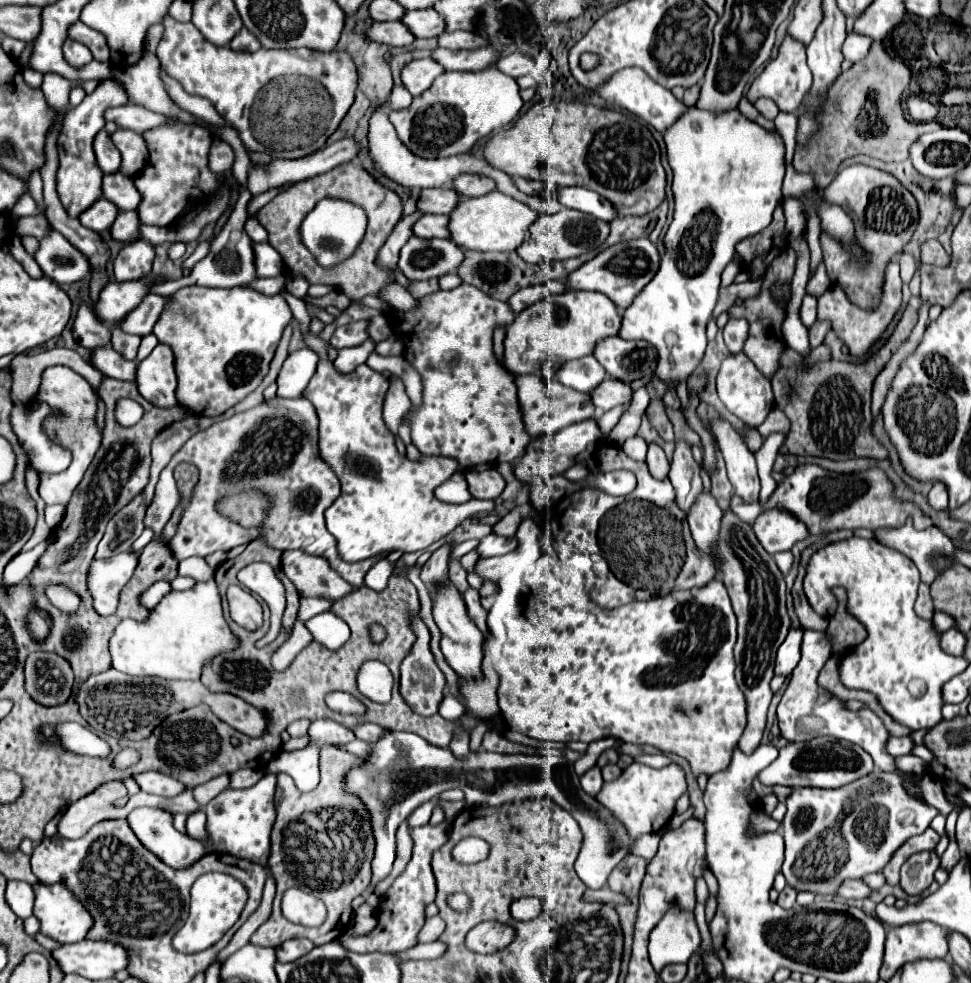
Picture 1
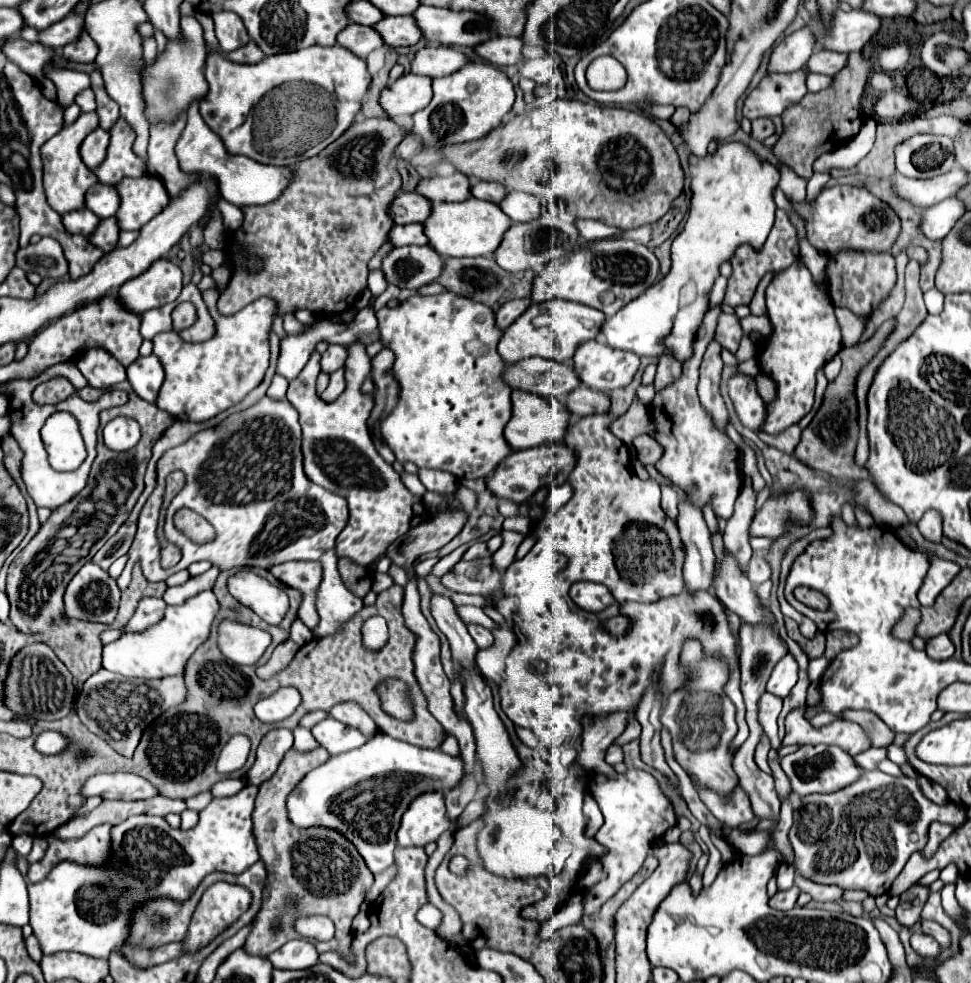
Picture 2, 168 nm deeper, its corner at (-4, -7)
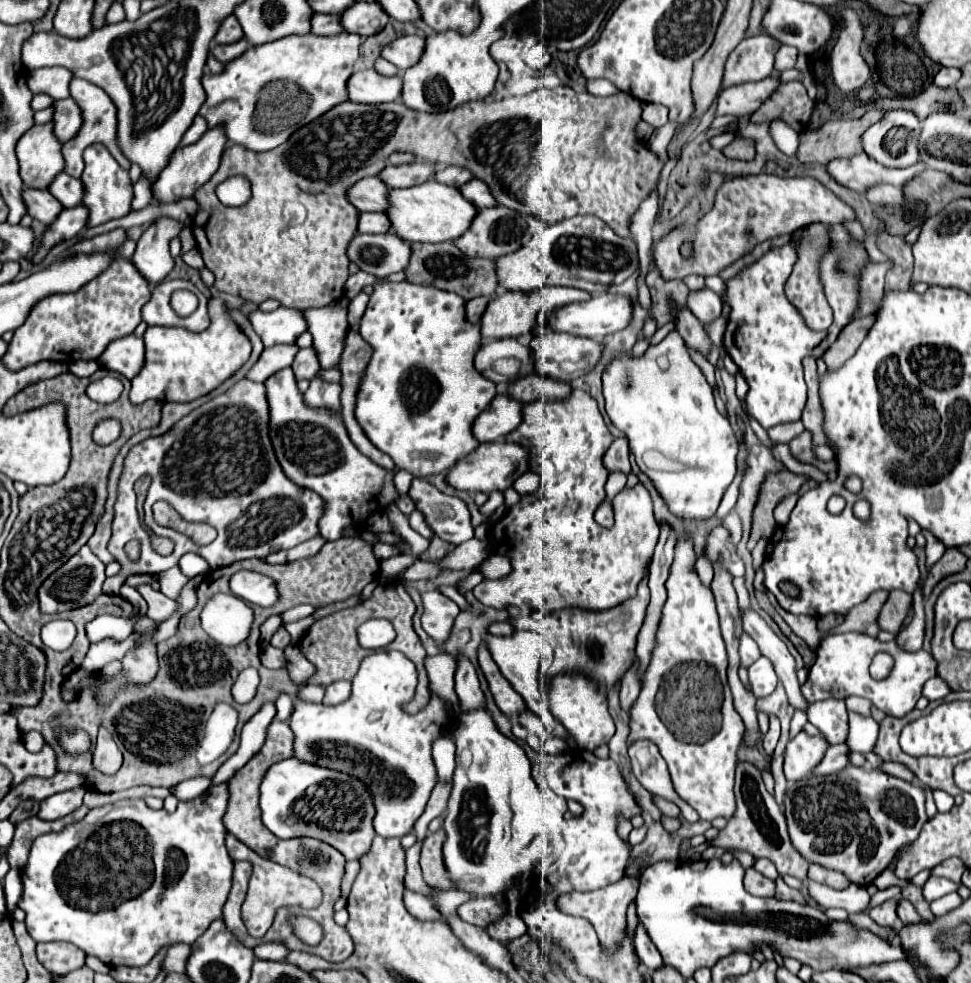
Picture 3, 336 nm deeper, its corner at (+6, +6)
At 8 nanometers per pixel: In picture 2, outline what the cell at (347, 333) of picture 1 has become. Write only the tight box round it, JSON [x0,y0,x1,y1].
[320,345,348,375]

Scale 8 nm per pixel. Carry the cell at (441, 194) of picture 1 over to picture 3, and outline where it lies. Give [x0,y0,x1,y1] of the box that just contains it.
[348,178,390,212]

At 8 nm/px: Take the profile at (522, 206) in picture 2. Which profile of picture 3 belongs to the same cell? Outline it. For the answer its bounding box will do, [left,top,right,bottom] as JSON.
[460,178,498,208]

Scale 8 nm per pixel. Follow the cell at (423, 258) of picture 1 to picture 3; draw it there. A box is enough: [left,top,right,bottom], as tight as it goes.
[348,232,410,278]

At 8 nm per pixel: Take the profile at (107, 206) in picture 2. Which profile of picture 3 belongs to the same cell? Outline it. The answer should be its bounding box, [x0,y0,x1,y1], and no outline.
[50,172,84,208]

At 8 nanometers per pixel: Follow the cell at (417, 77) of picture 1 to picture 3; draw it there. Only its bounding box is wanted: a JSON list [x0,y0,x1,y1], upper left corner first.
[348,68,402,104]

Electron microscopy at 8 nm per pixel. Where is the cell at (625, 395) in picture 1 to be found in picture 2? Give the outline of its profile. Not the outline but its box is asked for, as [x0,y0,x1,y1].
[564,385,610,417]

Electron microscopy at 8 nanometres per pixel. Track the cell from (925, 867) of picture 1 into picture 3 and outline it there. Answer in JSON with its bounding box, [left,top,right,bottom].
[868,898,898,926]

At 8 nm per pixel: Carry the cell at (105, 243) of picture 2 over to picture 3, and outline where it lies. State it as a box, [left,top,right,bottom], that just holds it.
[32,206,88,264]

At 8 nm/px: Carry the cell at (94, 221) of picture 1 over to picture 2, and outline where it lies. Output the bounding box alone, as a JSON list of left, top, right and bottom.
[62,209,100,237]

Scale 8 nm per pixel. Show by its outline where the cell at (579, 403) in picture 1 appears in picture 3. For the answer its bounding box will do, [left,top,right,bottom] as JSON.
[474,392,522,442]

